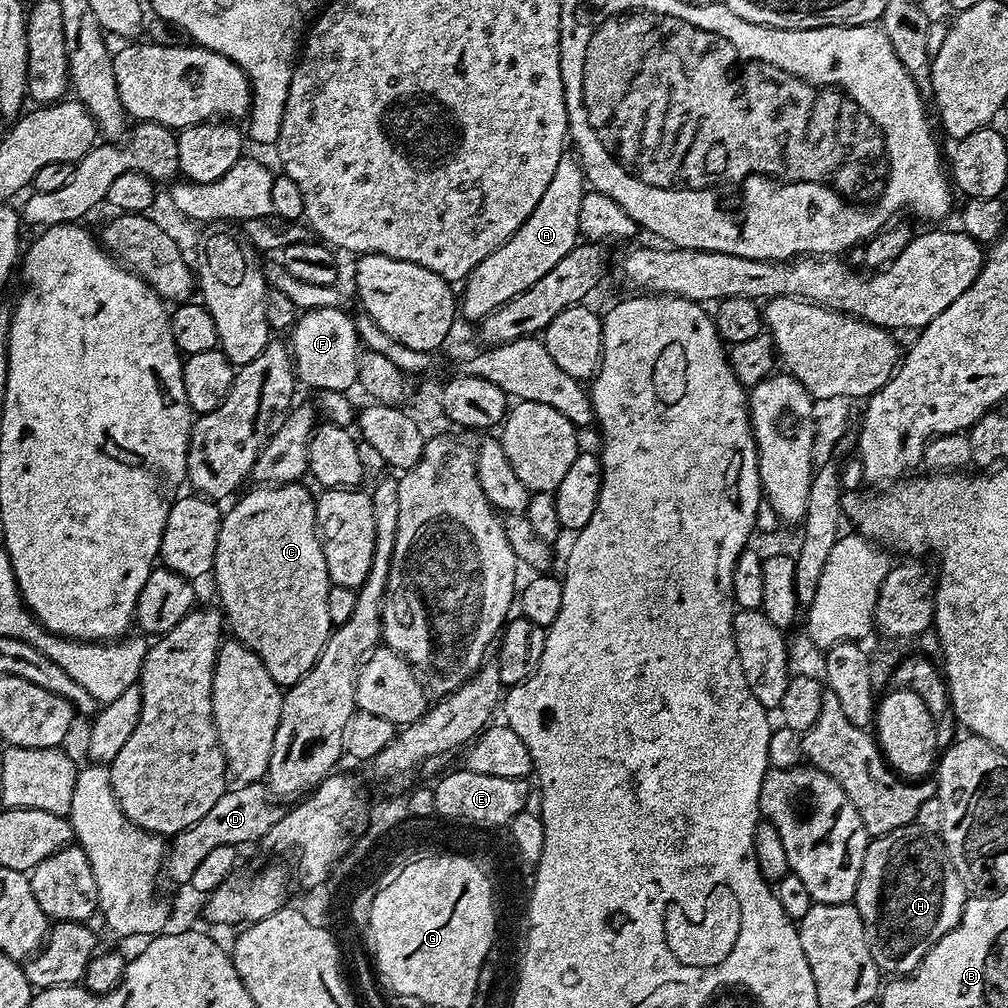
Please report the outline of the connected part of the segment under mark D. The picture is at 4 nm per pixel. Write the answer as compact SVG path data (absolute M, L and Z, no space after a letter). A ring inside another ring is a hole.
M263 783L240 784L236 788L229 787L214 802L212 807L203 818L198 818L194 826L182 830L177 836L171 837L166 848L166 876L176 884L187 885L191 881L194 870L202 863L202 858L214 850L214 846L243 846L263 841L264 835L278 821L282 815L282 808L279 808L271 799L264 800L266 788Z

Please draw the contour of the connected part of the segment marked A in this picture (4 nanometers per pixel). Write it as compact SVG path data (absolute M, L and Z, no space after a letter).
M566 150L558 162L558 170L554 174L554 178L550 178L550 186L546 186L546 194L542 194L542 198L538 198L538 206L534 206L530 218L526 218L526 222L522 222L522 226L518 226L516 233L502 246L498 246L498 250L494 250L486 258L482 258L482 262L478 262L478 266L474 266L468 279L463 281L464 296L462 292L462 299L458 304L463 319L465 316L466 319L473 320L473 322L483 320L498 306L510 302L510 298L530 290L530 286L534 286L534 282L538 282L538 278L545 276L549 270L554 270L554 266L558 266L558 262L562 262L562 258L566 258L566 254L576 247L580 238L577 230L578 215L585 191L586 177L579 157L573 151Z

